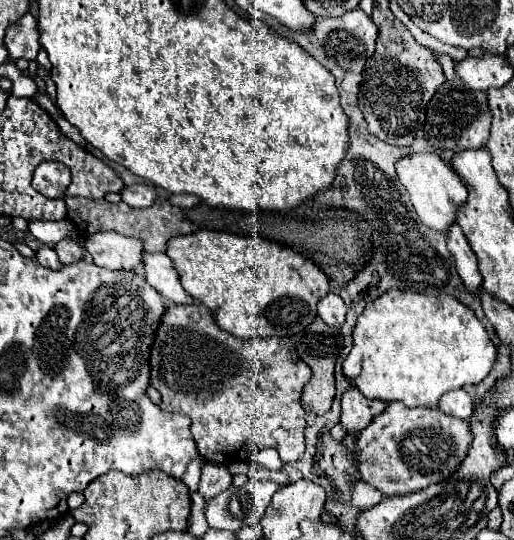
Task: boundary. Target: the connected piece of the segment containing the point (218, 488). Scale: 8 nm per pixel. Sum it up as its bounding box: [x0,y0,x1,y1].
[199,463,231,499]

